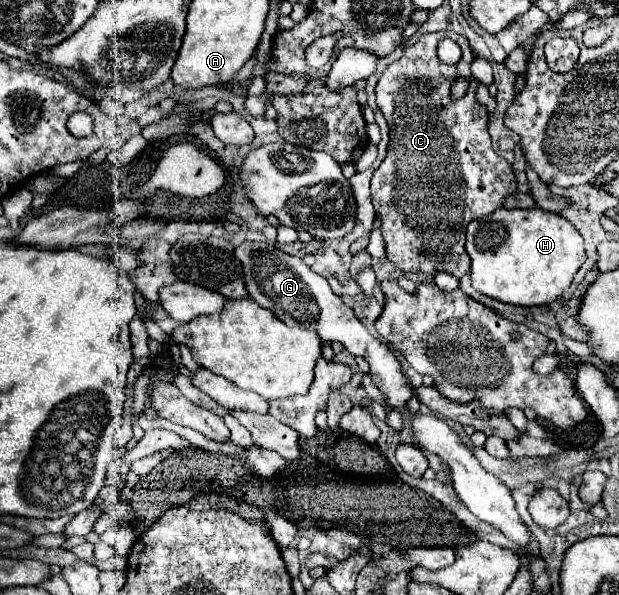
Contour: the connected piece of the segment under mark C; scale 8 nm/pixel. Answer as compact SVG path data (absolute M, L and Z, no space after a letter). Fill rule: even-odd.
M454 31L424 33L412 45L404 47L402 57L386 67L376 85L376 101L390 127L390 145L386 159L372 177L372 203L382 219L386 247L404 247L404 251L398 249L400 253L394 255L396 263L410 263L412 271L420 271L430 279L438 269L458 279L464 277L470 271L470 257L464 249L466 225L500 209L504 199L516 193L512 165L490 145L488 111L476 101L478 81L470 73L472 59L474 55L466 37ZM444 37L454 39L462 49L462 59L456 65L446 65L436 55L436 47ZM456 79L468 81L468 91L460 99L452 99L450 95Z

